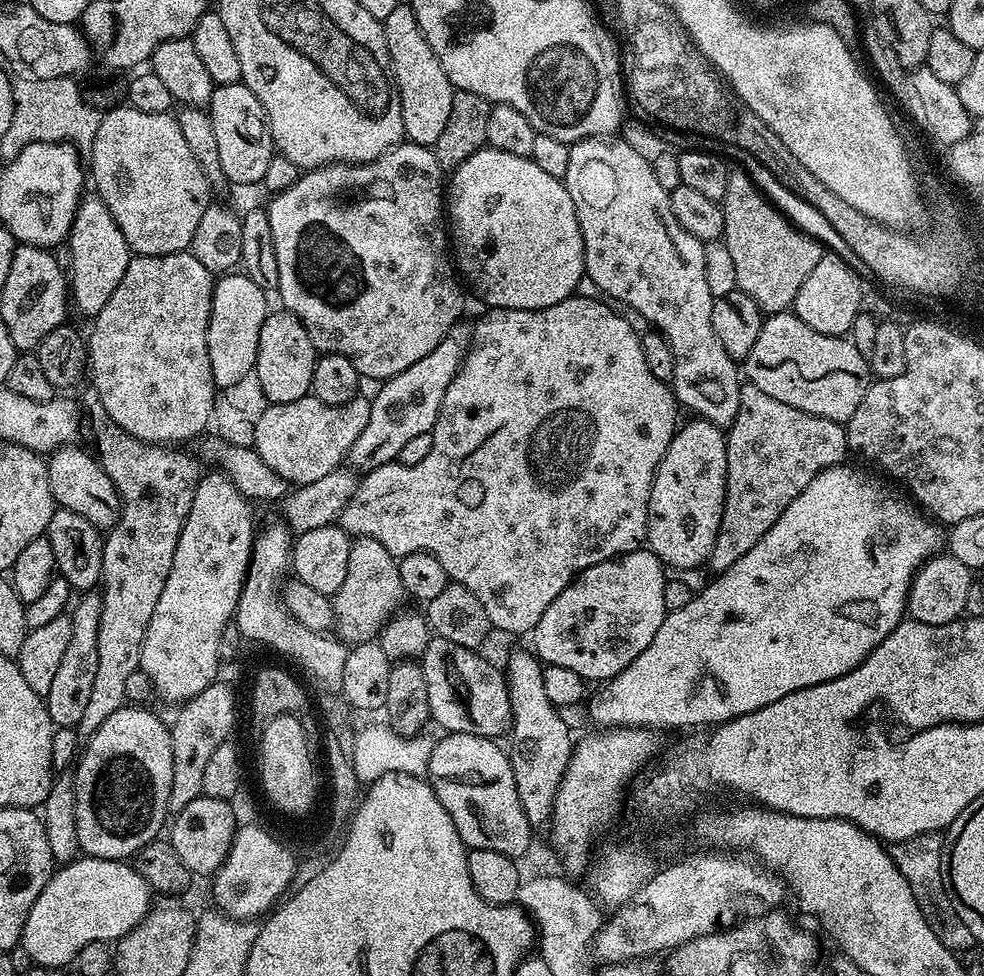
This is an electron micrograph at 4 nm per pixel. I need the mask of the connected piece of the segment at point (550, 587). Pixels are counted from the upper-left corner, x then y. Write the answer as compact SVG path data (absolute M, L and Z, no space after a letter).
M580 295L567 296L562 302L554 302L554 306L538 310L494 308L485 311L476 329L471 329L472 345L442 398L440 413L431 430L430 454L426 454L426 458L414 466L393 462L363 473L350 502L346 502L338 519L339 527L349 537L374 538L374 542L382 542L382 546L386 546L391 556L399 558L415 552L428 552L438 558L449 581L466 586L466 590L470 590L470 594L482 602L482 610L486 610L493 629L501 628L504 632L531 633L538 618L546 614L546 606L550 606L550 602L554 602L554 598L566 590L568 583L579 572L585 572L598 562L613 560L616 556L625 556L628 552L645 547L648 538L648 503L654 474L678 427L676 398L665 381L650 374L650 366L646 366L646 358L642 358L641 333L635 332L631 322L619 316L611 303Z

